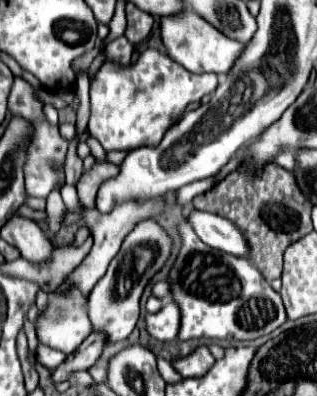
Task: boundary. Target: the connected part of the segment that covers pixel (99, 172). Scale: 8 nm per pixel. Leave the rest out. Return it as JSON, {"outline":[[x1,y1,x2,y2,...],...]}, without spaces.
{"outline":[[95,162,89,170,85,170,77,182,77,192,79,192,83,206,93,208,95,206,95,194,99,190,99,186,105,180,113,178,117,172,119,172,119,166,113,162]]}

